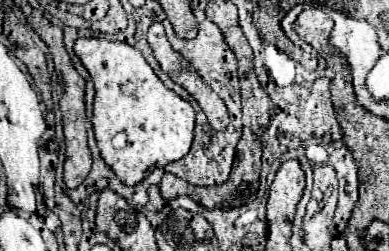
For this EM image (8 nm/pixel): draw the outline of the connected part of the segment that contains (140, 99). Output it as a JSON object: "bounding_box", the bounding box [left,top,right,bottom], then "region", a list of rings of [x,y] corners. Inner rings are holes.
{"bounding_box":[74,37,196,185],"region":[[[92,37],[92,39],[78,39],[74,43],[74,53],[80,59],[80,63],[88,69],[88,73],[94,81],[96,97],[94,97],[92,125],[94,125],[94,135],[96,135],[100,155],[102,155],[104,163],[116,173],[116,177],[124,185],[140,183],[156,167],[164,167],[172,161],[178,161],[190,151],[192,135],[194,135],[194,117],[196,117],[194,109],[190,107],[190,103],[180,99],[172,89],[168,89],[154,75],[152,67],[146,63],[146,59],[142,57],[142,53],[138,49],[134,49],[126,43]],[[118,133],[126,135],[126,147],[122,147],[122,149],[116,149],[112,145],[112,139]]]}

